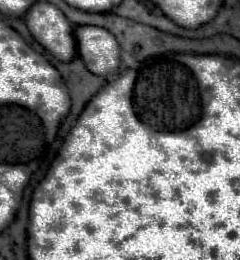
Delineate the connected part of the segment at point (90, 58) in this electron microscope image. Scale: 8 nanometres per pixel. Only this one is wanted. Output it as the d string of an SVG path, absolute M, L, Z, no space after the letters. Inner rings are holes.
M78 26L76 28L78 54L82 56L86 68L92 74L108 76L120 66L120 46L116 38L98 26Z

